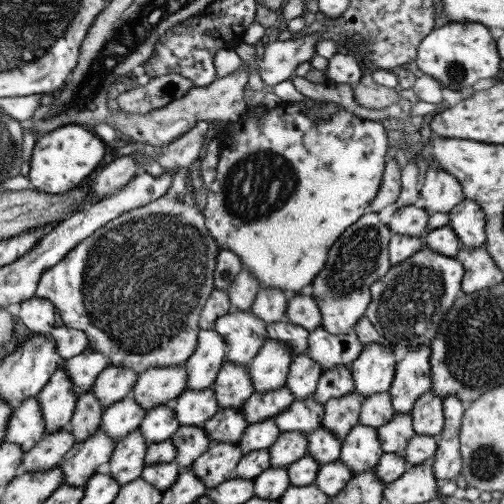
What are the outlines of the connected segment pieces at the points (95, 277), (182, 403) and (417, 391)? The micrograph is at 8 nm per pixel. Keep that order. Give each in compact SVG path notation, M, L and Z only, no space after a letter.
M163 194L160 198L145 204L143 207L129 210L118 218L103 223L101 228L97 228L87 238L83 238L79 244L73 246L56 265L45 270L40 275L34 292L34 296L49 300L53 304L56 309L58 323L67 326L67 328L80 330L87 338L91 350L107 356L109 365L129 368L129 370L137 373L149 368L178 366L191 356L196 347L199 313L209 293L213 290L212 275L219 248L215 240L211 238L211 234L205 230L204 217L197 212L188 197L182 201L178 201L176 198L168 200L166 197L168 196Z
M186 388L172 402L177 423L181 426L201 426L218 411L212 388L191 390Z
M428 344L409 347L402 360L395 363L394 378L388 392L396 414L408 414L415 400L430 390L431 374Z

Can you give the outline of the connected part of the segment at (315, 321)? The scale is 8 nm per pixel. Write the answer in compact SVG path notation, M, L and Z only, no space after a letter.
M307 290L288 295L284 319L289 324L303 326L307 332L320 326L321 314L318 306Z

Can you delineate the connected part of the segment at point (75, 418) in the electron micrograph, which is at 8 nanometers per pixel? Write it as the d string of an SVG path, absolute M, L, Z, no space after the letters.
M83 392L75 399L75 408L68 425L75 444L87 440L98 429L102 412L103 406L93 392Z

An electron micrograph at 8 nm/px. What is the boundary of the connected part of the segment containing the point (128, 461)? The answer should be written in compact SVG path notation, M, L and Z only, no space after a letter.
M138 429L132 430L114 443L109 457L109 476L121 486L140 477L147 444Z

